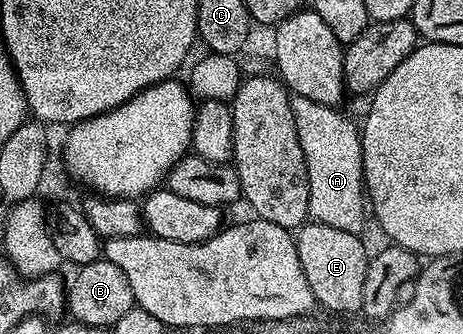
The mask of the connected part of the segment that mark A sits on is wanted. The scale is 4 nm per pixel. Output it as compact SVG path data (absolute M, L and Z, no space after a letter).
M292 96L291 106L293 107L293 119L297 123L297 135L301 143L301 151L305 155L305 167L309 175L309 217L311 221L319 221L322 225L329 227L337 227L337 231L349 231L350 233L362 234L363 230L363 209L365 213L365 186L363 184L363 138L360 130L347 117L342 117L338 112L338 108L330 105L322 105L313 99L305 99L304 97Z

